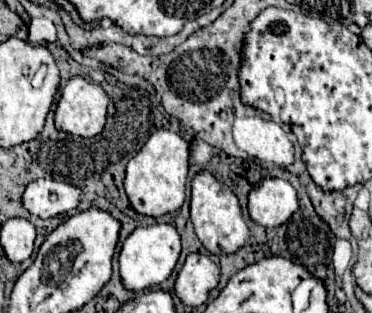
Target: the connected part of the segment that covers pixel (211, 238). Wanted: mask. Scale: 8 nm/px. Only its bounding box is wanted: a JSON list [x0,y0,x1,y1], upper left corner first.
[191,171,249,255]

